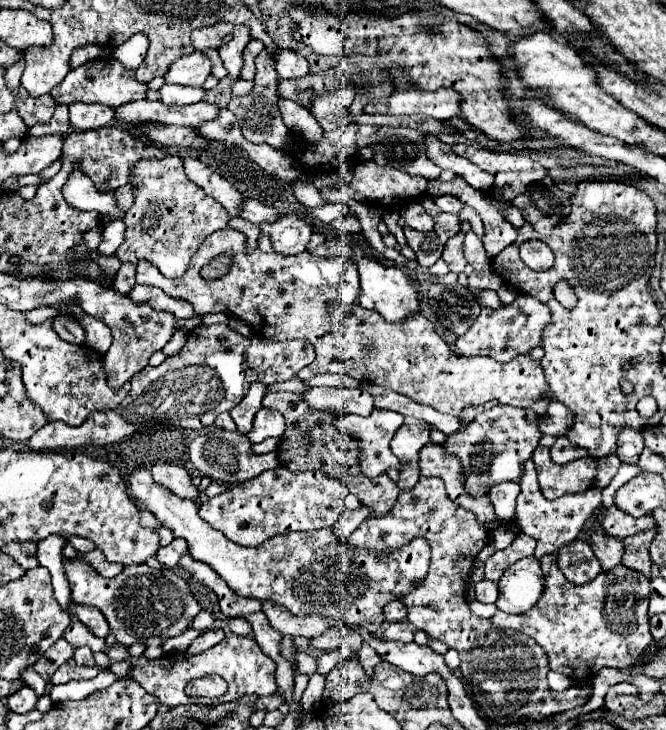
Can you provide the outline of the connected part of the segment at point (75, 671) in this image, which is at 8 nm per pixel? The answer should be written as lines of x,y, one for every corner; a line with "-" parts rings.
63,664
51,676
51,684
65,684
71,680
83,680
83,678
95,678
101,672
101,666
71,666

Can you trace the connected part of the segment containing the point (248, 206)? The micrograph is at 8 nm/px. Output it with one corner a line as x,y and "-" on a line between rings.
243,198
243,212
239,212
241,218
249,220
249,222
265,222
265,220
273,220
273,216
277,216
277,210
271,208
271,206
265,206
257,200
251,200
251,198

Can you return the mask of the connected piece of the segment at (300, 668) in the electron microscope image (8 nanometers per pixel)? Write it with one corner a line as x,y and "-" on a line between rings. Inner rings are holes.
295,652
295,676
297,674
307,674
311,676
317,670
317,660
311,654
305,652

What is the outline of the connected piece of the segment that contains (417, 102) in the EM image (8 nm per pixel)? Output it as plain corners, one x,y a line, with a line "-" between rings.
397,90
395,94
389,96
389,114
391,116
413,116
413,114
423,114
431,116
435,120
449,120
453,116
459,116
459,100
461,96
455,90
435,90
435,92
425,92
425,90

